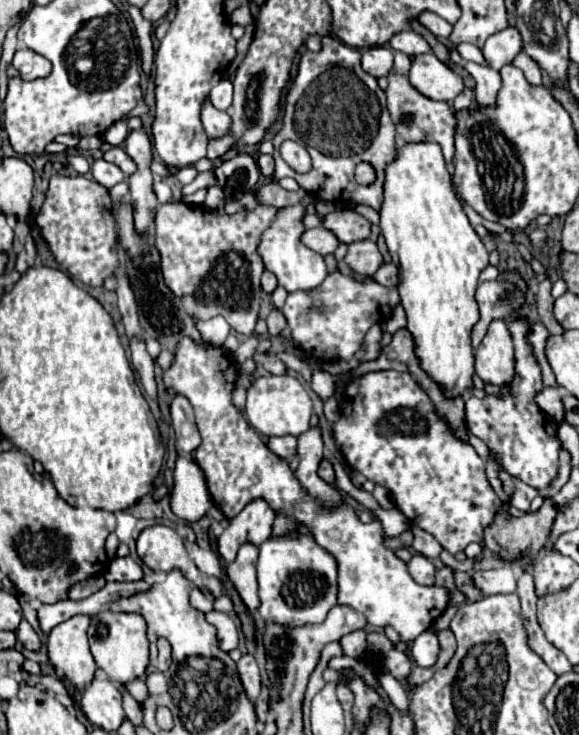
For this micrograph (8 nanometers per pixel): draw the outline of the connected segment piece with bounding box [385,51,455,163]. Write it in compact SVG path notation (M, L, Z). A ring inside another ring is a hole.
M395 51L395 65L389 73L389 87L387 87L387 109L391 113L391 121L395 125L399 141L405 143L419 143L419 141L433 141L439 143L443 149L445 163L451 163L455 147L453 147L453 135L455 135L455 115L451 107L445 101L433 101L425 95L421 95L411 83L409 83L409 67L411 59L405 53Z

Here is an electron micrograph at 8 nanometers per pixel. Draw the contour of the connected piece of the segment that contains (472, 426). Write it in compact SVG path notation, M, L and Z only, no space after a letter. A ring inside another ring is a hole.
M515 319L513 323L509 323L509 331L513 335L515 359L517 359L515 381L511 381L509 385L511 391L507 391L503 399L495 395L487 395L485 399L471 397L465 403L465 423L467 429L475 437L485 441L491 453L497 455L501 467L507 469L507 473L515 475L517 479L535 489L545 489L547 481L553 481L557 475L561 441L557 437L555 421L549 419L549 415L543 413L533 401L535 393L543 389L543 381L541 381L541 369L527 341L529 325L525 319Z

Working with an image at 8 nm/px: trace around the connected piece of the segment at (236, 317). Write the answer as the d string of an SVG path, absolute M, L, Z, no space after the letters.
M181 201L157 207L155 245L161 251L163 277L191 317L211 319L223 315L237 333L253 335L259 319L259 277L265 271L263 259L257 255L257 245L275 213L277 207L269 205L259 205L255 211L237 211L235 215L189 207Z

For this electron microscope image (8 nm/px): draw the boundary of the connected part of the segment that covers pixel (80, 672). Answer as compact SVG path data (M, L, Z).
M75 615L53 627L47 639L49 663L59 669L77 691L83 691L93 681L97 669L87 643L87 627L89 617Z

